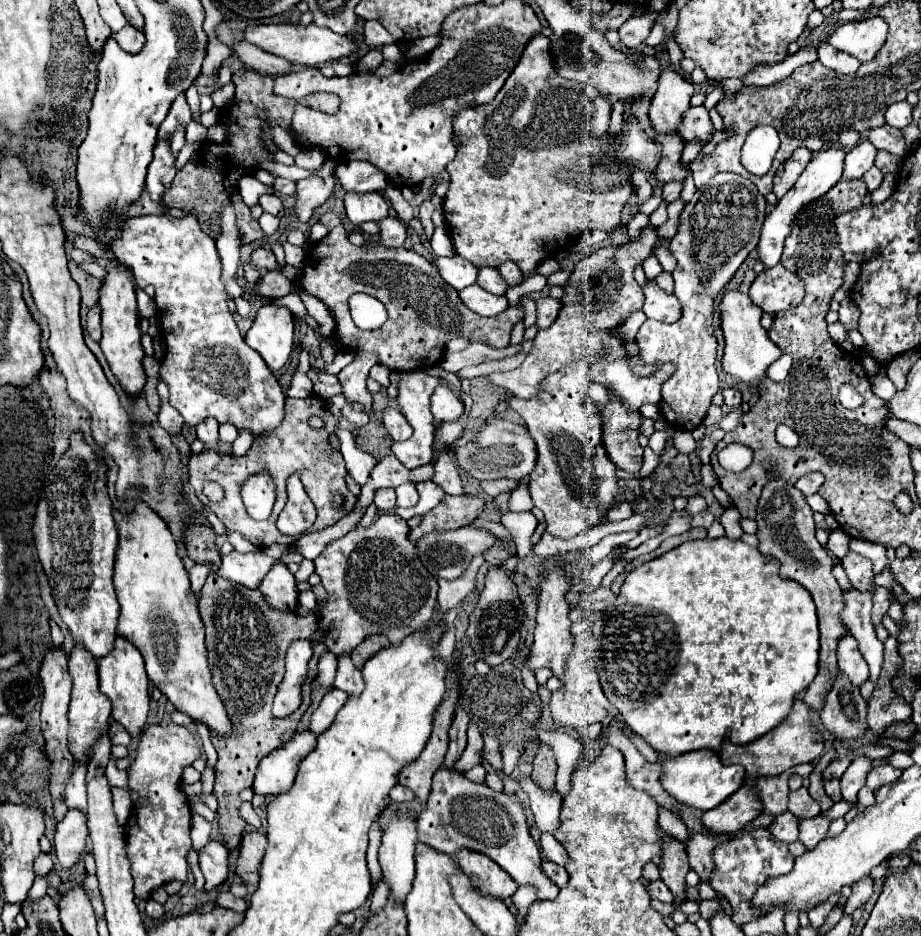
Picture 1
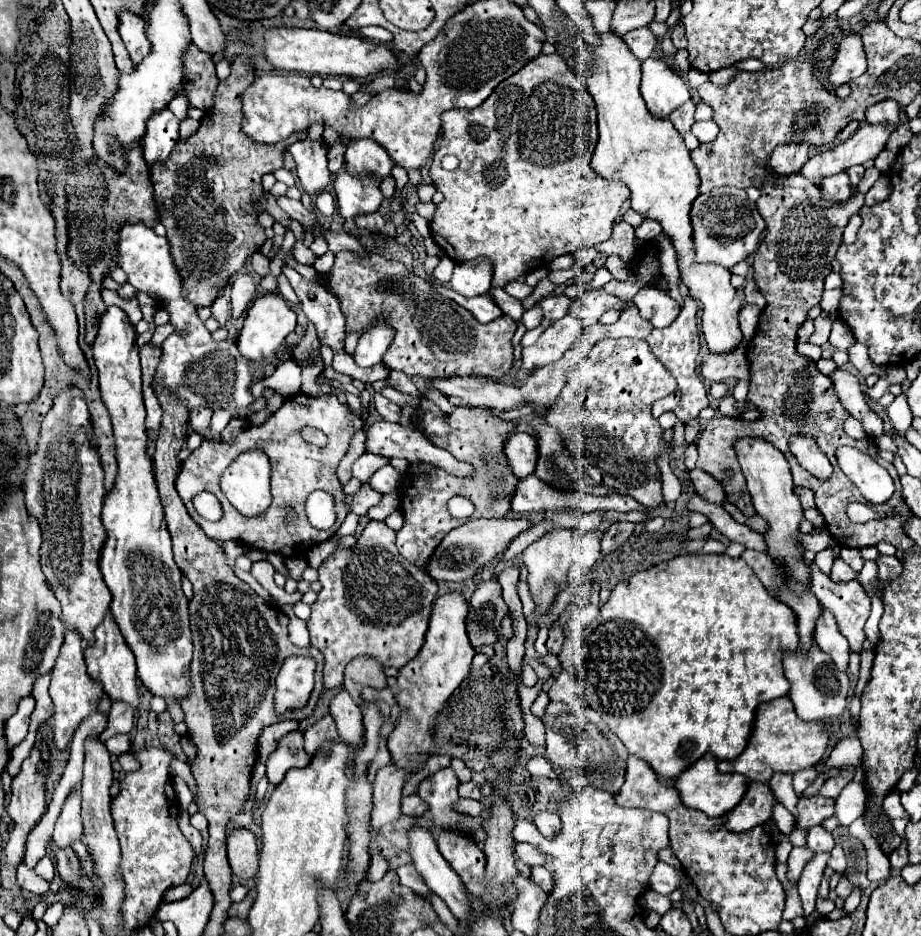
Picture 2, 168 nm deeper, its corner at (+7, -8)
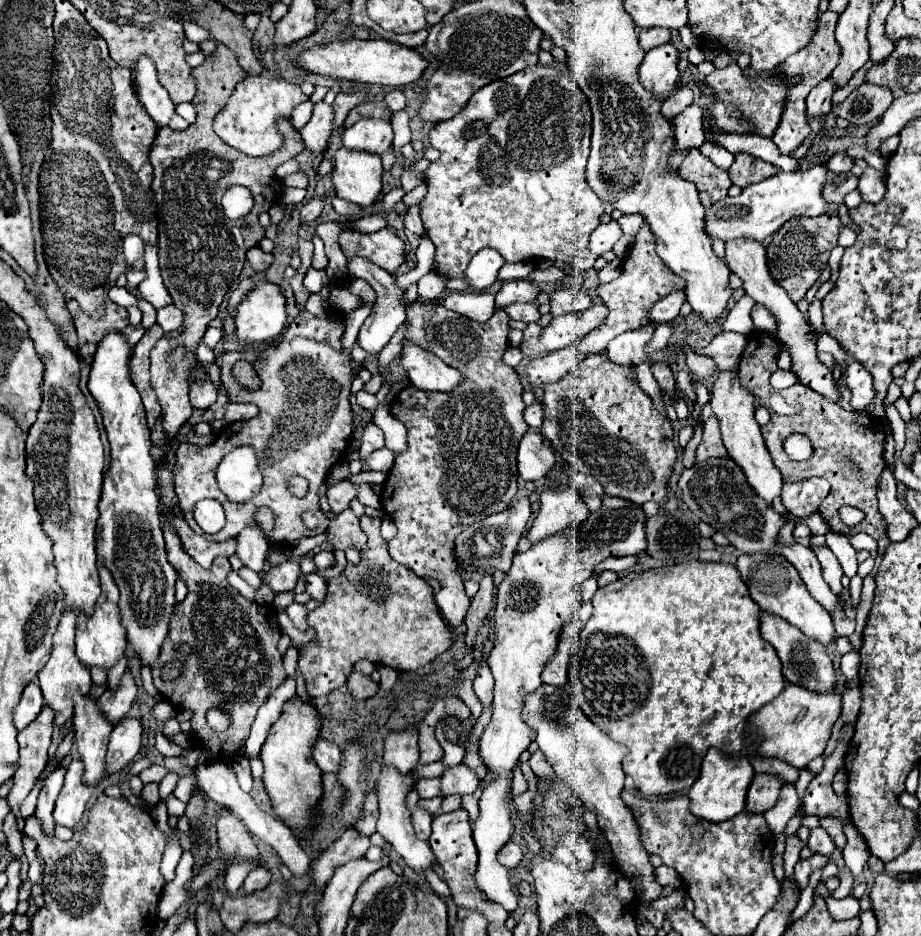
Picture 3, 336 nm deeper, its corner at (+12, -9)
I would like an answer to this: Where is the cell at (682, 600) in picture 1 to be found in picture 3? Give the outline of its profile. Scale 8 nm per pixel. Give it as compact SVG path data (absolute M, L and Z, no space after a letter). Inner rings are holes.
M688 560L676 566L664 566L656 570L646 572L630 572L616 582L598 588L598 592L592 598L594 612L592 618L584 624L580 632L578 646L570 652L568 672L570 672L570 698L584 710L584 714L602 728L614 742L628 748L628 754L622 760L622 768L628 776L632 776L634 786L646 794L646 796L660 796L660 794L672 794L682 792L692 786L692 782L698 778L702 758L708 748L718 748L720 752L734 756L740 754L754 736L746 730L748 716L756 710L760 710L764 704L772 702L784 688L786 680L782 674L780 658L776 656L776 650L772 644L768 644L760 636L760 606L750 598L748 586L742 582L740 572L734 564L724 562L702 562L702 560Z

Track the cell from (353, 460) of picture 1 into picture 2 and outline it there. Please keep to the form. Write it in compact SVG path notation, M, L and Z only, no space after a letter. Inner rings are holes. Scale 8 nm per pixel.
M363 453L361 459L357 459L353 463L353 475L359 477L359 481L367 481L377 469L385 467L389 463L389 459L381 457L381 455L373 455L373 453Z

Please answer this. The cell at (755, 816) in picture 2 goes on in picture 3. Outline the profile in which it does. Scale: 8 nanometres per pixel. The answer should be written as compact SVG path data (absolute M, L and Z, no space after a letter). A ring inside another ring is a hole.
M754 774L754 780L748 788L748 798L746 798L744 810L748 814L764 814L766 810L770 810L776 804L780 786L782 786L782 780L778 780L778 776Z

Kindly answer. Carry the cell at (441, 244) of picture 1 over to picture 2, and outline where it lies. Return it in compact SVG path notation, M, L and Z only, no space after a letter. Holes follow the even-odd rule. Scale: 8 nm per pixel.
M441 257L441 263L437 265L437 269L435 269L435 279L439 281L439 283L447 283L449 279L451 279L451 271L453 271L453 261L449 261L449 257Z

